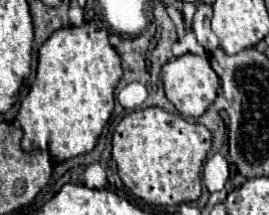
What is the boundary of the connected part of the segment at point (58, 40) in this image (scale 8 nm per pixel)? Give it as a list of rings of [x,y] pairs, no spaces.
[[[87,22],[81,28],[69,26],[57,30],[39,50],[37,78],[31,86],[27,98],[21,102],[17,122],[23,128],[23,150],[45,150],[55,162],[71,160],[79,154],[87,154],[95,148],[107,120],[111,118],[115,106],[115,88],[121,80],[121,60],[119,54],[109,46],[109,34],[105,22]]]

